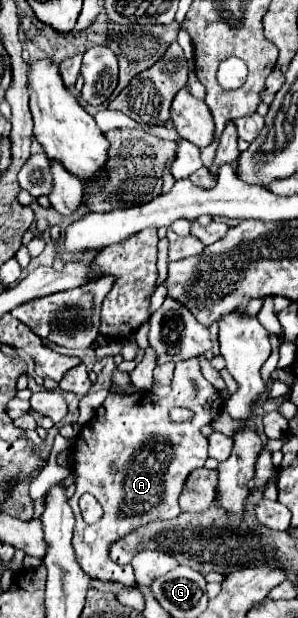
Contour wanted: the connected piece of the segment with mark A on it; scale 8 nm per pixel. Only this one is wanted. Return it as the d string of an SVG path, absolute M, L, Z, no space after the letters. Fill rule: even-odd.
M193 358L175 366L175 378L167 396L153 396L153 392L147 390L135 394L109 394L103 408L105 414L89 420L71 448L75 494L69 506L77 520L73 548L79 564L91 578L117 580L131 586L135 584L133 568L113 562L109 550L133 530L153 520L171 520L181 514L179 496L185 478L207 460L207 438L201 434L201 428L221 414L223 396L203 378L199 360ZM177 406L191 410L193 418L187 422L173 422L169 410ZM85 492L91 492L103 506L103 518L95 524L85 524L77 506L79 496Z

